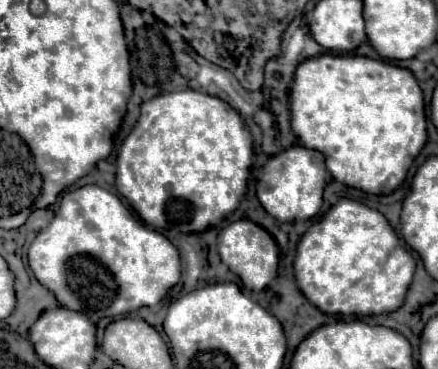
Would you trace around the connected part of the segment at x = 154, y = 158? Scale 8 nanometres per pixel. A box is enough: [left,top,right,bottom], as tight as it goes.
[115,89,253,233]

